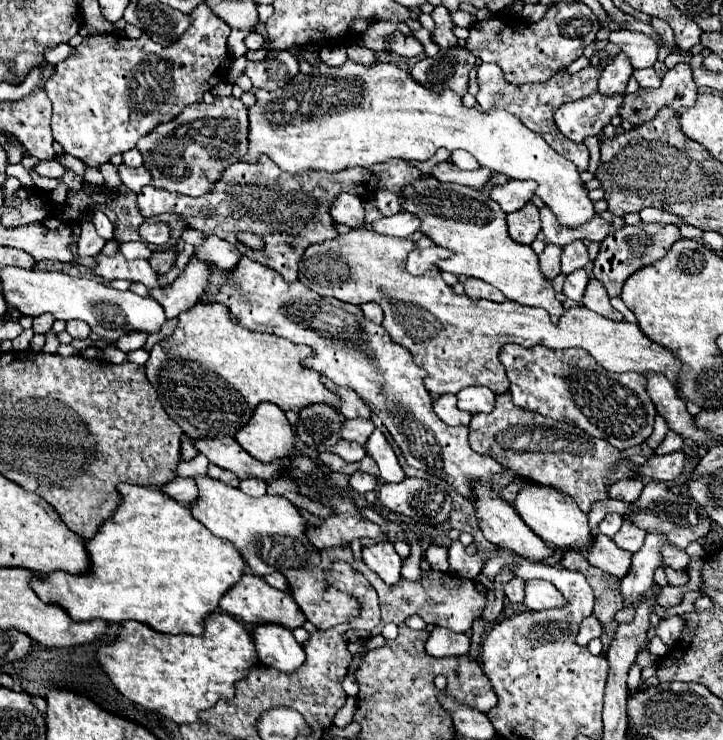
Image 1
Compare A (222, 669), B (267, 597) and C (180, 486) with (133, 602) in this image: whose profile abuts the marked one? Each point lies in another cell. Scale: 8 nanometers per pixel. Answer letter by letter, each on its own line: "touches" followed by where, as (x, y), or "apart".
A: touches (172, 633)
B: touches (229, 589)
C: touches (173, 497)

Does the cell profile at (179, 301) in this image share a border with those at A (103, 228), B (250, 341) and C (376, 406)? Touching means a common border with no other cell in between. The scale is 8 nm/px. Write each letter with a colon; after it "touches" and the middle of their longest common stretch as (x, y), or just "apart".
A: apart
B: touches (188, 309)
C: touches (208, 285)

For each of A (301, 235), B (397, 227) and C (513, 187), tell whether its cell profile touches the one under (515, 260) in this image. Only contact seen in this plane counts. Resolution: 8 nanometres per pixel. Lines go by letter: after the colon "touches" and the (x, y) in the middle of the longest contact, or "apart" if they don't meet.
A: touches (413, 185)
B: touches (416, 215)
C: touches (496, 203)

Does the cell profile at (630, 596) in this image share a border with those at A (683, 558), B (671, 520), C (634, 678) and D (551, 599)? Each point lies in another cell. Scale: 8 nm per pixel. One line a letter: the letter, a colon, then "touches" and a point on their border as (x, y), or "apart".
A: touches (661, 553)
B: touches (661, 532)
C: apart
D: apart

